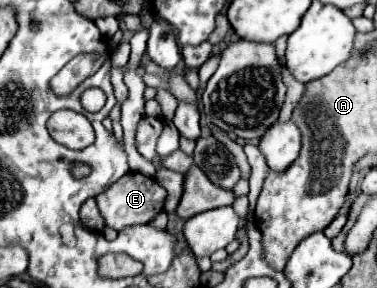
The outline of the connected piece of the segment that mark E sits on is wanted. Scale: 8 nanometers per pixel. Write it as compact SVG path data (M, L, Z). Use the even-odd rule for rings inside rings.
M128 172L118 182L114 182L110 188L106 188L102 194L98 194L96 202L98 202L98 210L100 210L106 226L120 232L128 226L152 222L154 216L158 212L162 212L164 198L166 198L166 190L162 190L162 186L156 184L156 180L150 180L138 172Z

